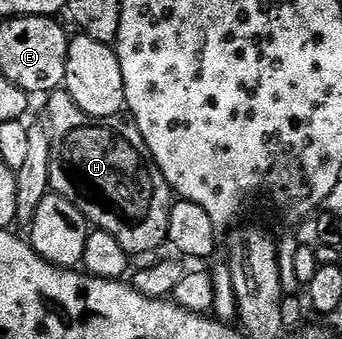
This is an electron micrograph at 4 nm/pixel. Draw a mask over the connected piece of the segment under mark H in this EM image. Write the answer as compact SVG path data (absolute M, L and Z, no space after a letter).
M57 89L47 96L47 126L52 133L50 151L51 190L57 195L66 197L88 218L93 228L110 233L126 249L129 256L144 255L147 251L156 251L168 243L168 226L174 202L174 192L166 177L158 169L142 133L136 128L131 118L123 114L99 119L90 117L78 109L70 93Z

